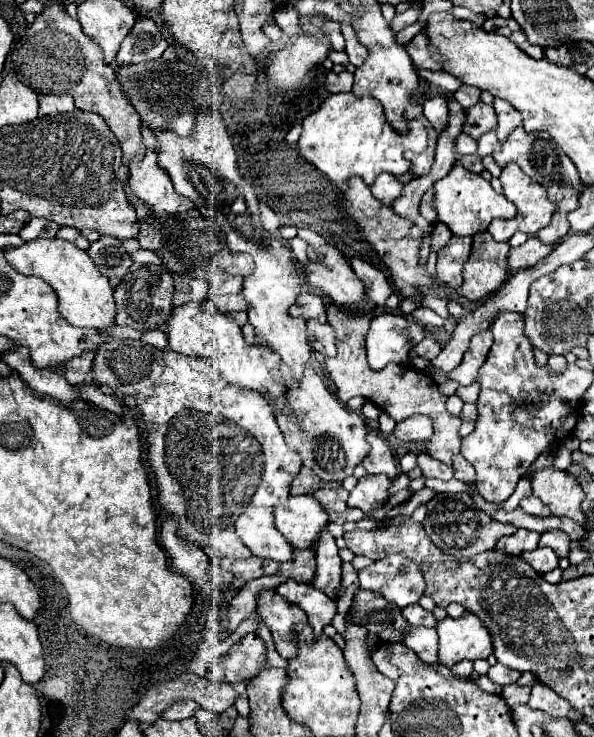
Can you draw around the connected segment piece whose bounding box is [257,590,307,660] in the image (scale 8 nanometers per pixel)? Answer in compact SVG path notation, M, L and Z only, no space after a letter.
M263 590L257 596L257 612L261 614L263 622L273 634L275 648L277 652L291 660L295 656L295 642L293 642L293 628L299 622L305 622L305 612L297 606L291 604L289 600L283 600L275 590Z

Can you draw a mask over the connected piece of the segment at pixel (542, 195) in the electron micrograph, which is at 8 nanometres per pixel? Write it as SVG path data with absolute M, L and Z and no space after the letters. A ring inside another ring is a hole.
M507 164L499 176L501 184L503 184L503 194L507 200L511 200L517 206L517 216L513 220L495 219L488 226L487 231L493 234L495 240L499 240L499 234L503 234L503 240L509 240L509 236L513 236L515 232L525 232L529 236L537 234L541 228L545 228L551 222L551 216L555 212L555 204L549 202L547 198L547 190L545 186L541 186L539 182L531 180L517 164ZM501 230L501 232L499 232ZM513 232L513 234L511 234Z

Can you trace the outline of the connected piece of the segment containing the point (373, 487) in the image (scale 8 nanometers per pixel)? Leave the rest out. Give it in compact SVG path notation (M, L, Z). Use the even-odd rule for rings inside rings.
M383 474L365 476L365 478L359 480L355 490L349 494L347 504L351 508L359 508L365 514L369 514L369 512L373 512L373 510L387 504L389 486L391 486L391 480L387 480L387 476L383 476Z

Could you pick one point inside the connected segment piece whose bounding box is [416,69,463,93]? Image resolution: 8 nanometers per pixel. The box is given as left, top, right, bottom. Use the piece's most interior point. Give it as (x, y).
(443, 81)

